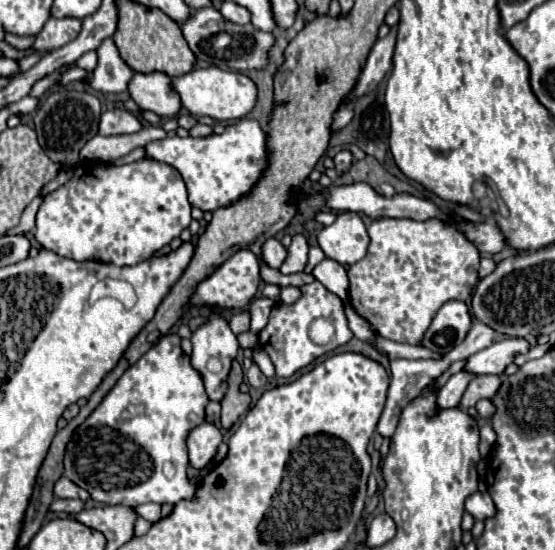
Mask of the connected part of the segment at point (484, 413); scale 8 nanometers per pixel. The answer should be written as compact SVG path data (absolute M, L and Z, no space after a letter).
M480 399L480 403L476 403L476 411L478 411L480 419L488 421L488 419L492 419L492 415L496 413L496 407L492 405L490 399Z

